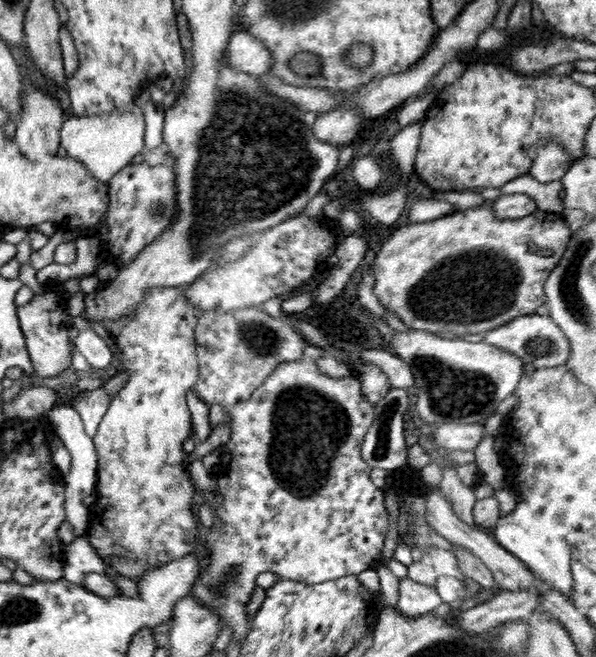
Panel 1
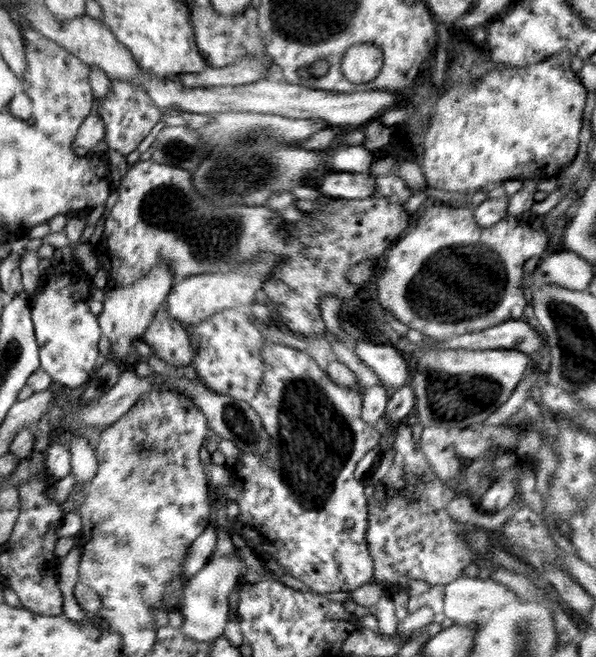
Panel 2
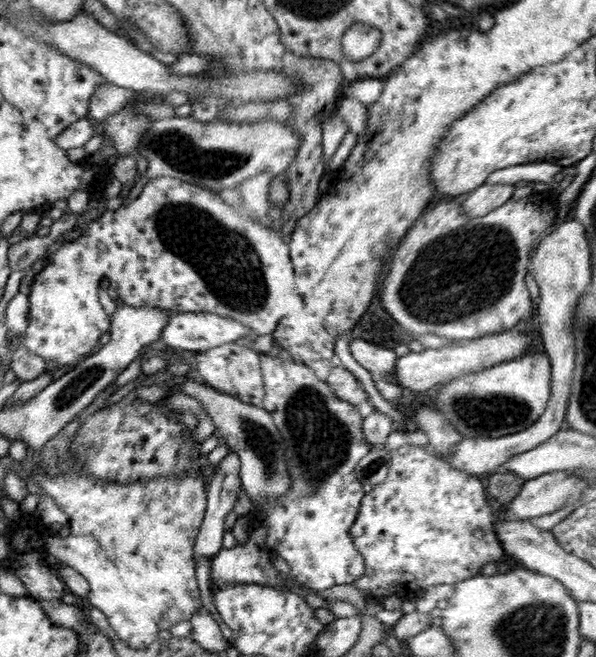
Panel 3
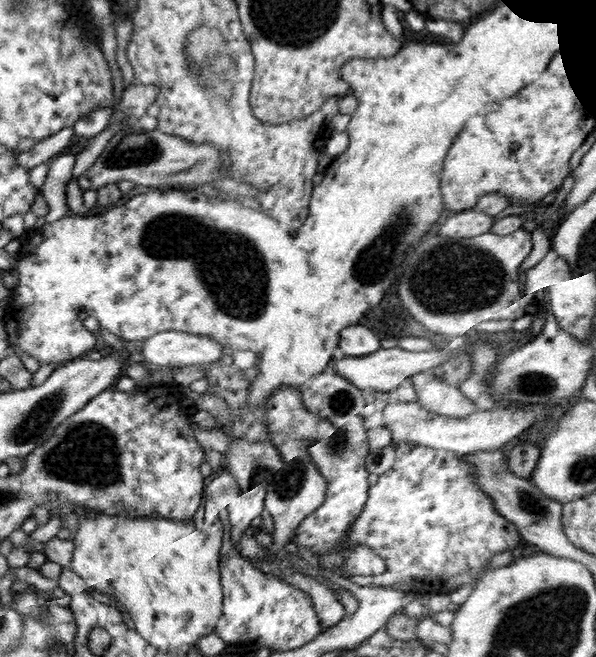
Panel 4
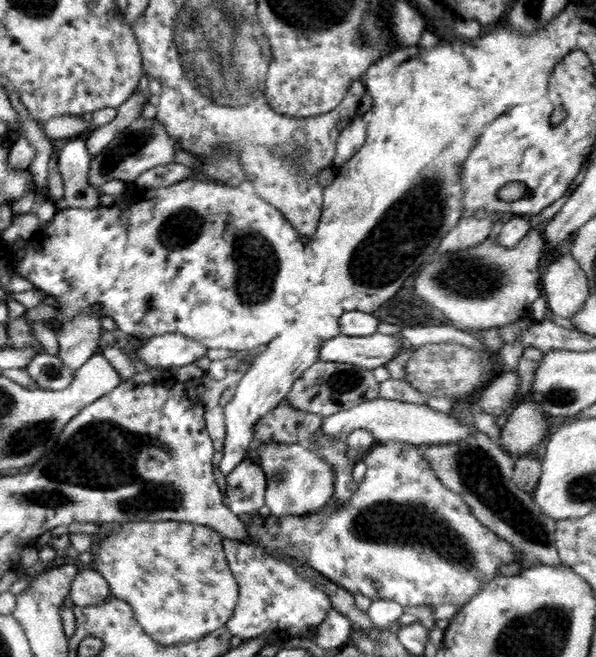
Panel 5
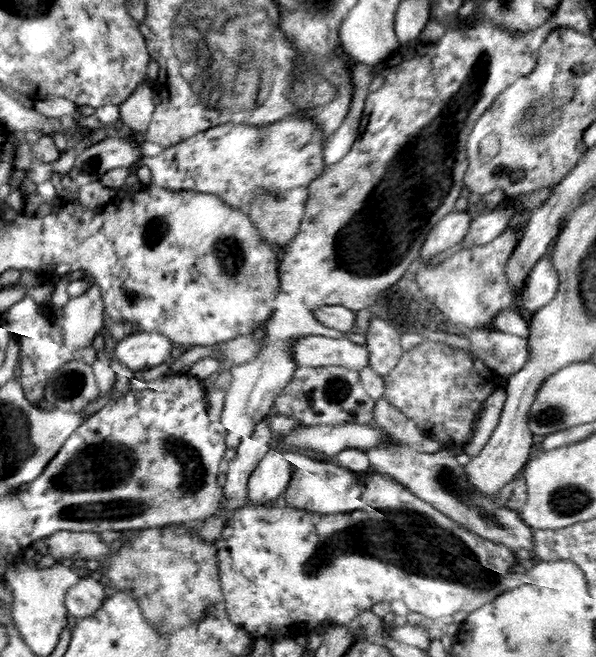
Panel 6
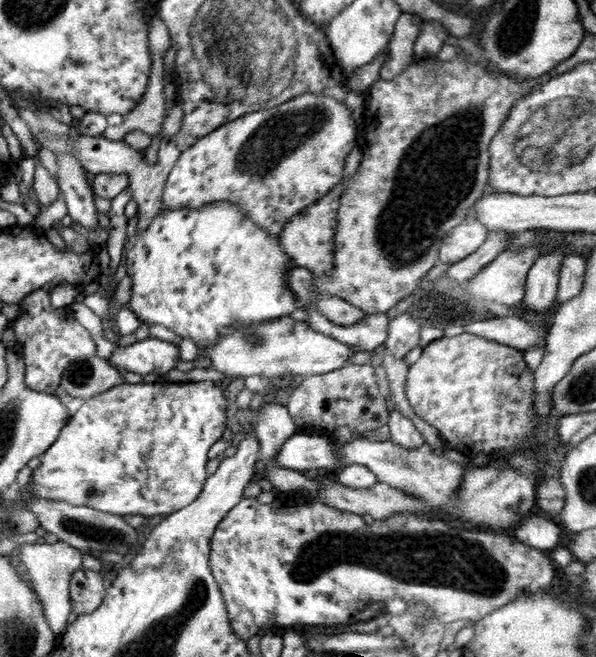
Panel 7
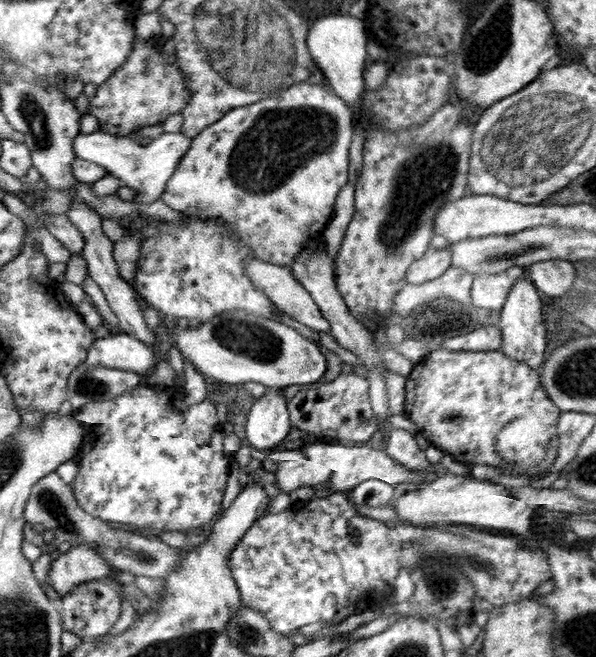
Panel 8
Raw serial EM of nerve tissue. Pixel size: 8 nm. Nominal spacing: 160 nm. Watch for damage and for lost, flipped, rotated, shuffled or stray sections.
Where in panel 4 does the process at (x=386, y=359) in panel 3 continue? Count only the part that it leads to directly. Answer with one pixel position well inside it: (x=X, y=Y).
(x=354, y=341)

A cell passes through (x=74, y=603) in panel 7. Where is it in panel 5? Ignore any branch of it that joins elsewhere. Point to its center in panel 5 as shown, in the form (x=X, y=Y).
(x=89, y=589)

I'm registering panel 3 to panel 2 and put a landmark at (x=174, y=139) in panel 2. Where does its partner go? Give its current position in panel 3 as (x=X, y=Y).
(x=185, y=142)

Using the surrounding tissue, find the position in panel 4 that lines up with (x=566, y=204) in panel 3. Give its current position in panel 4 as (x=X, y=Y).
(x=551, y=233)

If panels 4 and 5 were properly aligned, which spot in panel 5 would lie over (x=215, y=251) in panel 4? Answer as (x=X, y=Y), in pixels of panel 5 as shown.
(x=229, y=236)

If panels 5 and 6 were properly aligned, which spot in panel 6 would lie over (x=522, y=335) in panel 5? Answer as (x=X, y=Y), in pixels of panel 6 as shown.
(x=495, y=348)

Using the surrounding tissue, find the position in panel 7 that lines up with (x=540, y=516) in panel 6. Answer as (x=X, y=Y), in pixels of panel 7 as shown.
(x=564, y=512)

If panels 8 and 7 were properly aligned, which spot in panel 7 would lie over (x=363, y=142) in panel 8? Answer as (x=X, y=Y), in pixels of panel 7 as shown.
(x=376, y=128)

